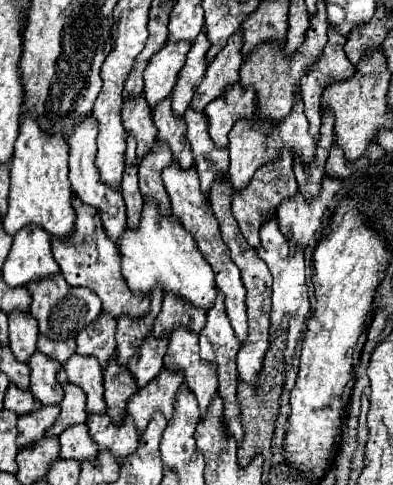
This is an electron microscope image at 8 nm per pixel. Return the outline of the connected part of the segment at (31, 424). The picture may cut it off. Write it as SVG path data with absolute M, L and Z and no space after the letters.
M43 405L39 411L21 415L17 421L17 429L19 429L17 445L25 447L35 439L41 439L45 435L45 429L53 425L57 415L59 415L59 405Z

